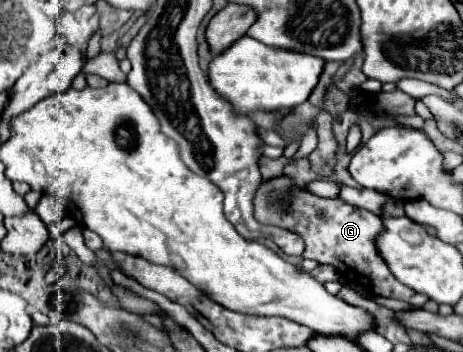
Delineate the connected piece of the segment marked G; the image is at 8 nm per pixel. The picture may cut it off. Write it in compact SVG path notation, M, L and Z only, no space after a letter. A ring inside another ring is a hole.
M287 176L263 182L255 194L253 204L255 204L255 218L259 222L273 224L301 236L305 242L303 256L313 258L321 264L335 266L341 278L347 280L349 284L371 290L383 298L409 302L419 308L429 300L425 298L425 294L419 294L409 286L397 282L389 266L383 262L381 254L377 254L375 240L383 230L383 220L373 212L351 206L343 200L329 200L301 188L297 190L295 182Z

